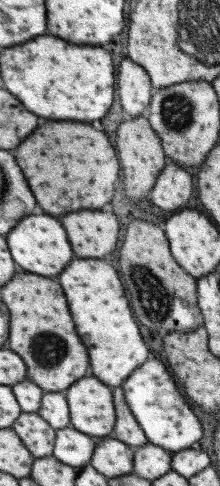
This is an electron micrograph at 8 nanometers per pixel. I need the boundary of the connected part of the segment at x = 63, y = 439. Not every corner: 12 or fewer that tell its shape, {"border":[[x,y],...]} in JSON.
{"border":[[70,426],[54,430],[52,456],[74,469],[91,459],[96,439]]}

